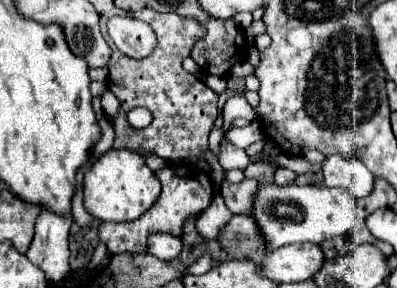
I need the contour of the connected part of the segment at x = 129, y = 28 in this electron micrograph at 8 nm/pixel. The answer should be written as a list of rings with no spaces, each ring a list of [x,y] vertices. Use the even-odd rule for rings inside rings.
[[[114,16],[108,22],[108,32],[120,52],[130,58],[146,58],[156,44],[156,36],[146,22]]]

